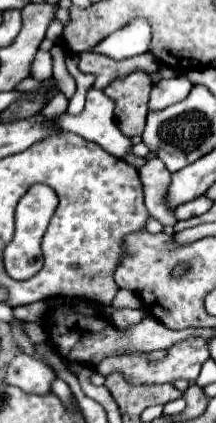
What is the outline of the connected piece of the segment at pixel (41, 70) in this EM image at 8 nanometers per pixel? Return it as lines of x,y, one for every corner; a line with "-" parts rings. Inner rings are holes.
38,51
32,63
32,77
38,81
52,79
52,57
48,51

